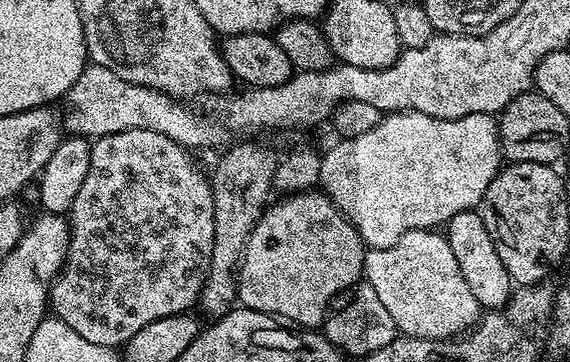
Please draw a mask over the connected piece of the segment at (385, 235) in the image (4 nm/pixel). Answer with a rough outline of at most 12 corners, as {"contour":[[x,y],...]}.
{"contour":[[386,114],[321,155],[320,190],[382,251],[480,208],[498,120]]}

